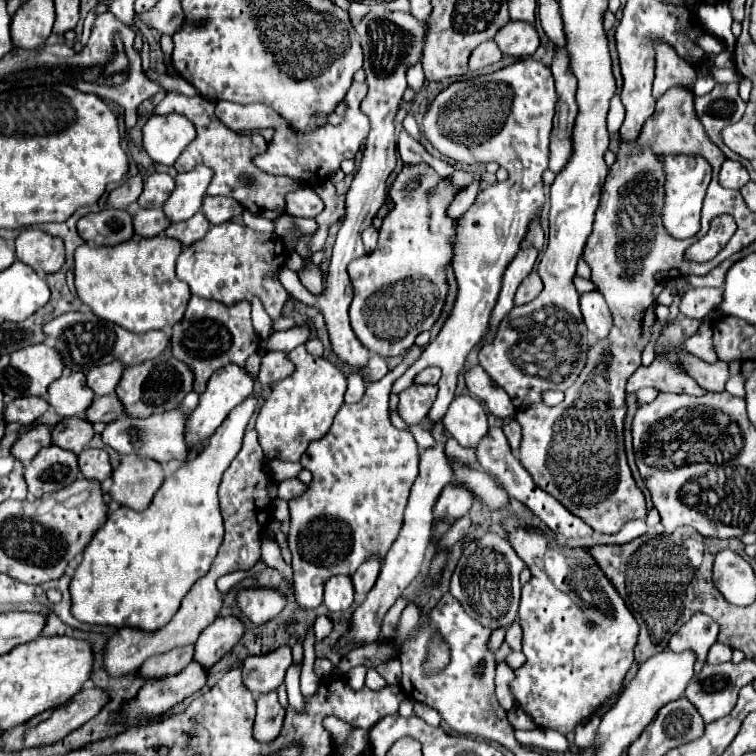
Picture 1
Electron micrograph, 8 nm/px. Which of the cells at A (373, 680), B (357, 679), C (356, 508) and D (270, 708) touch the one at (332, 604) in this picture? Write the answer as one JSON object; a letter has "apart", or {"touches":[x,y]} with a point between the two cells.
{"A":"apart","B":"apart","C":{"touches":[328,579]},"D":"apart"}

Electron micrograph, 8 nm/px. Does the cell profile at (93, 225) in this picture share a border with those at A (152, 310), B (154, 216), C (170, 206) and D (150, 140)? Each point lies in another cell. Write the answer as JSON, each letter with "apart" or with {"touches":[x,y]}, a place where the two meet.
{"A":{"touches":[110,244]},"B":{"touches":[132,224]},"C":"apart","D":"apart"}

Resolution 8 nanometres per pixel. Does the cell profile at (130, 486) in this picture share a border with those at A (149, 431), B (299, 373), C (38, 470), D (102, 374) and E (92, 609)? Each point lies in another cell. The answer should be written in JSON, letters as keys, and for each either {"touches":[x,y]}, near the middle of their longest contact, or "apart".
{"A":{"touches":[140,455]},"B":"apart","C":"apart","D":"apart","E":{"touches":[150,502]}}

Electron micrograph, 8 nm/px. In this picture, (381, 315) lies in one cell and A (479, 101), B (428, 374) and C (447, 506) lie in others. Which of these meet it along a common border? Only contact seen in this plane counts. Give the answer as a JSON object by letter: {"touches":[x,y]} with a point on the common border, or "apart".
{"A":{"touches":[451,242]},"B":"apart","C":"apart"}

